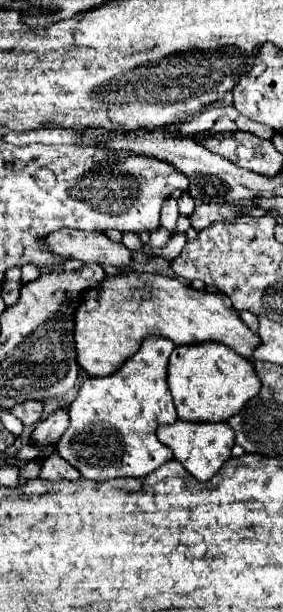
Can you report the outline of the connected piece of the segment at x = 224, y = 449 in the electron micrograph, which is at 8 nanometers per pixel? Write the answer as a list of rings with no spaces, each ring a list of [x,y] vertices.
[[[178,419],[174,425],[162,425],[158,429],[158,439],[168,445],[174,459],[198,481],[210,481],[230,459],[234,447],[232,429],[228,429],[228,423],[188,423]]]

